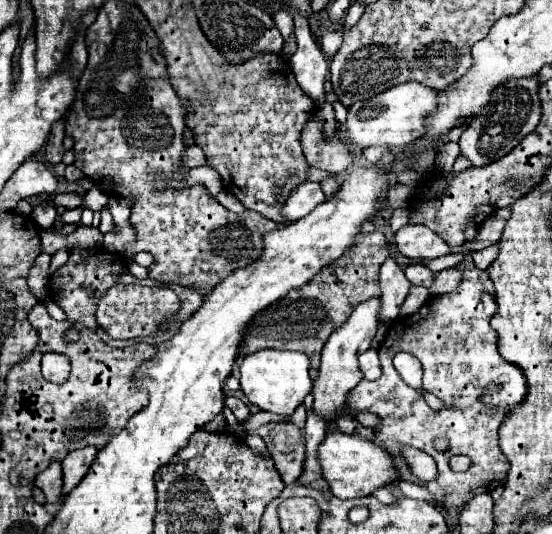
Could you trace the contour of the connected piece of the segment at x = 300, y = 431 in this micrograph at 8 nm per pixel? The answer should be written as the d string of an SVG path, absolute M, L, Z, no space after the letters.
M298 406L298 410L288 418L282 418L282 416L276 416L270 412L256 412L256 414L250 414L248 420L242 422L248 434L258 434L260 438L264 438L266 448L270 450L276 470L280 472L280 478L284 480L284 484L294 484L302 474L302 466L304 466L304 458L306 458L304 422L306 422L304 406Z

